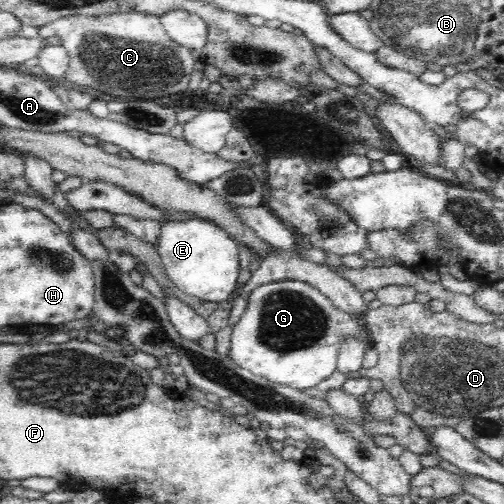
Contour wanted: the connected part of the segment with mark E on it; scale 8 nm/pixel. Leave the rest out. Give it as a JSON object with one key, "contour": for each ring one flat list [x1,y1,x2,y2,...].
{"contour":[[198,218,182,222,164,221,155,246,166,276,188,296,219,303,226,301,236,289,240,246,219,226]]}

